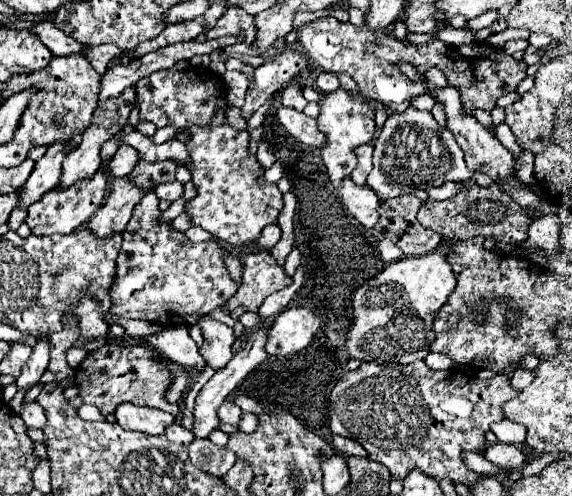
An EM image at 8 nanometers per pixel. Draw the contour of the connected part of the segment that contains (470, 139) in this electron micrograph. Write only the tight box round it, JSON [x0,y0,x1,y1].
[398,62,514,182]

